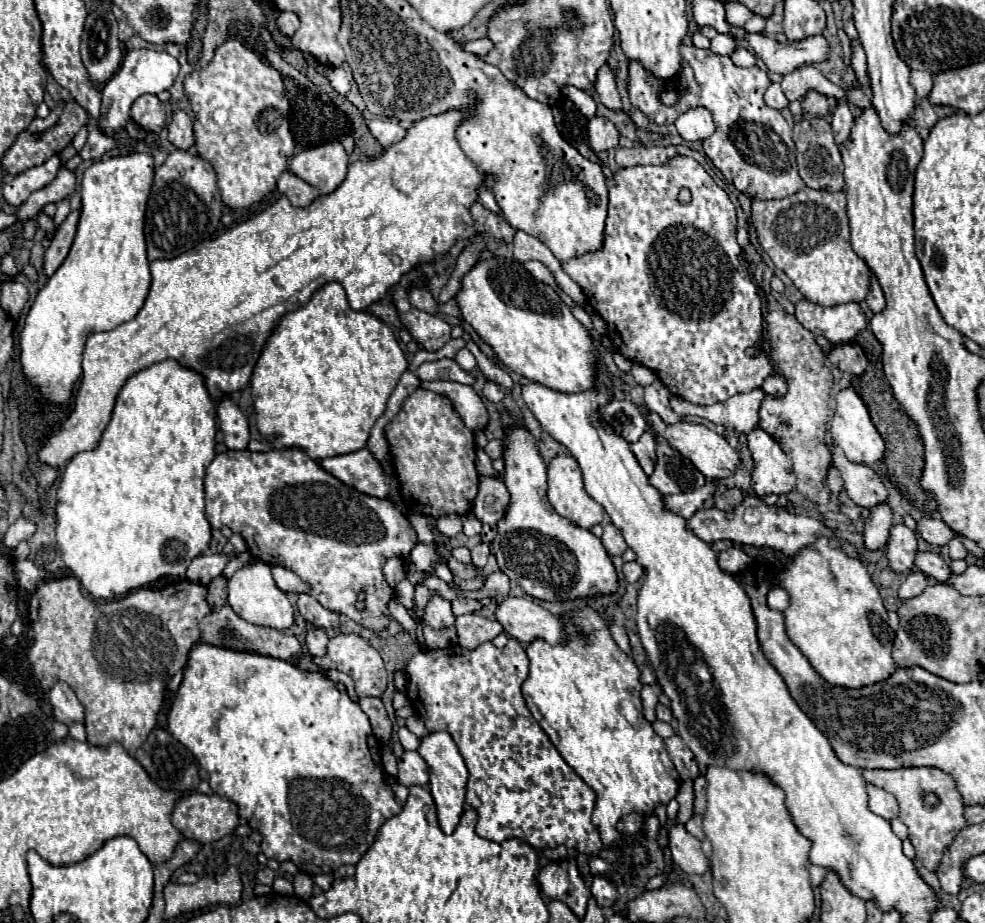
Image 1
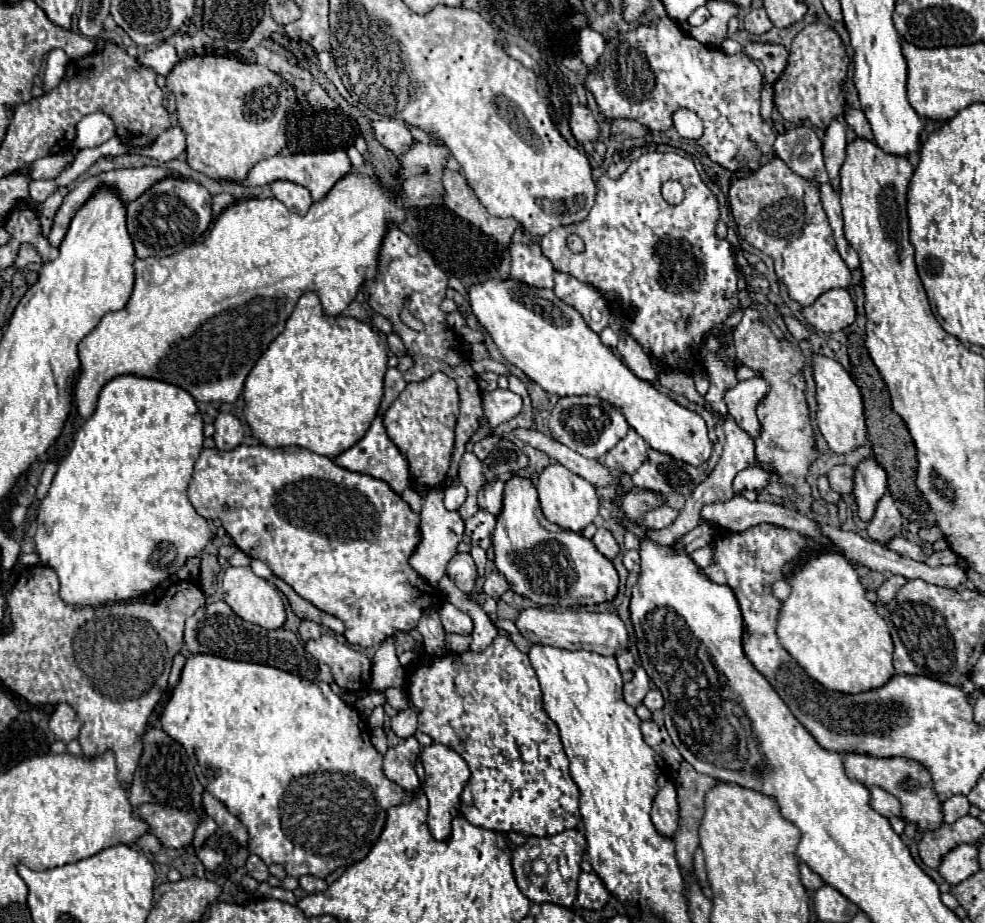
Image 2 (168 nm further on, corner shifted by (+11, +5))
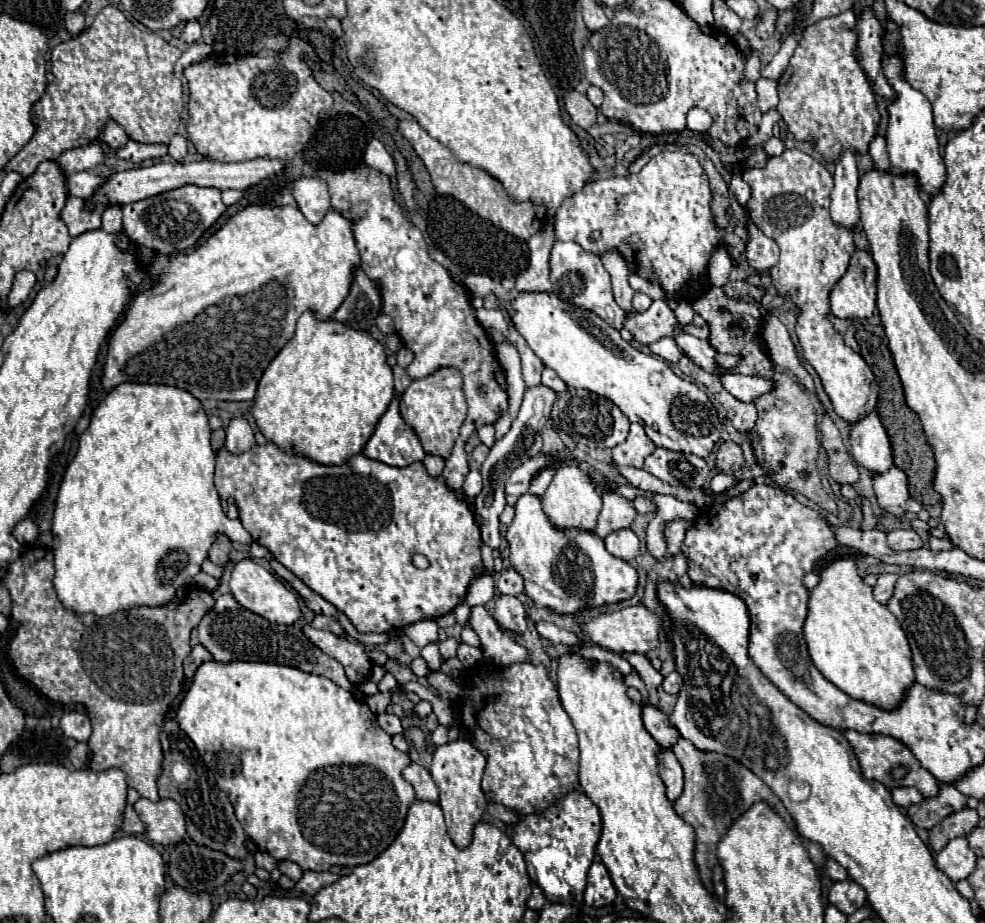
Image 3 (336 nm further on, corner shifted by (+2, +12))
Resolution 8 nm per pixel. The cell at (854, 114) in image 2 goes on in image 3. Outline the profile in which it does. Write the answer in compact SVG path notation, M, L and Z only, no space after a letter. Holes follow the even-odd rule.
M876 135L870 143L870 155L874 159L874 167L882 167L882 169L890 169L890 161L888 161L888 151L886 151L886 143L882 135Z

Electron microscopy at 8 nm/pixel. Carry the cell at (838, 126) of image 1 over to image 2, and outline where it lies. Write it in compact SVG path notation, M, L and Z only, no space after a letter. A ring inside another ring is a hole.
M833 120L827 130L825 130L825 138L823 138L823 156L825 156L825 168L829 174L829 184L833 186L833 190L839 192L839 170L845 162L845 128L839 120Z

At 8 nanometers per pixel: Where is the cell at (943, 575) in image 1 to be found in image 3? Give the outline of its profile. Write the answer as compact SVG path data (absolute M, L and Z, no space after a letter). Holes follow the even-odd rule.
M896 529L896 531L890 531L888 533L888 545L894 551L912 551L912 549L922 549L924 547L922 539L912 529Z

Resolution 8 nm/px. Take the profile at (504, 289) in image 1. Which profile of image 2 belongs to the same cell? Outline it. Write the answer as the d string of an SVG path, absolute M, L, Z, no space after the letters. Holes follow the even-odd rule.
M489 280L485 284L477 284L469 290L469 302L471 302L473 314L477 316L479 324L491 334L491 338L495 340L497 348L501 350L503 358L511 366L525 372L545 392L557 394L557 396L597 396L597 398L609 402L611 406L617 406L621 410L621 414L625 416L625 420L629 422L629 426L635 428L637 434L653 450L669 454L675 460L683 460L691 466L699 466L709 460L713 444L707 436L705 420L697 412L687 410L685 406L677 404L673 398L659 392L659 388L653 386L651 382L637 378L621 362L621 358L617 354L613 354L613 350L609 346L605 346L601 342L599 334L587 326L583 316L577 314L577 310L573 310L573 306L569 306L561 300L557 304L557 296L553 294L553 290L525 286L523 282L517 282L517 280Z

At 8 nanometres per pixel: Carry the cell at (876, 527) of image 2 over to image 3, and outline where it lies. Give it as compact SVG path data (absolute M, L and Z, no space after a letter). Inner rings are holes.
M892 467L882 475L874 475L874 491L876 491L878 505L886 513L894 517L902 517L906 513L906 501L910 497L908 481L898 467Z

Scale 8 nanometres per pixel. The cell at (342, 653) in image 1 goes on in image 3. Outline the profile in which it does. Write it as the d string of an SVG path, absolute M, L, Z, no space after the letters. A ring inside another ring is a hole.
M306 625L302 631L316 647L320 647L326 655L334 657L336 661L340 661L344 665L346 677L350 679L352 685L360 685L370 677L372 661L368 659L364 645L360 645L358 641L352 641L348 637L338 637L332 631L314 629L312 625Z

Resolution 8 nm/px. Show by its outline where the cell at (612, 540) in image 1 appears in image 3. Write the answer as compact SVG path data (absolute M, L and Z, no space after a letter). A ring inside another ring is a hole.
M632 529L612 531L608 537L604 537L604 543L606 543L606 549L614 557L624 559L624 561L634 559L638 555L638 551L640 551L640 541L638 541L638 537L634 535Z

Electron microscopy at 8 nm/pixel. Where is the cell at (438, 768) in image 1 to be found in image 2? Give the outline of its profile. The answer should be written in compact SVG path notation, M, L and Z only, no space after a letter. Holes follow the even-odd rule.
M431 744L421 750L423 766L425 766L425 786L423 792L429 800L429 830L435 840L447 840L451 834L451 822L455 816L459 816L459 806L461 806L461 792L465 784L469 782L469 766L467 762L449 746L443 744Z

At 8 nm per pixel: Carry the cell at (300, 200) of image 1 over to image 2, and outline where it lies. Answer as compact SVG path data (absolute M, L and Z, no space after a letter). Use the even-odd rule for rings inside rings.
M277 180L271 184L271 190L273 190L273 196L279 202L283 202L289 210L293 210L295 214L305 214L305 210L309 210L309 206L313 204L309 190L299 184Z

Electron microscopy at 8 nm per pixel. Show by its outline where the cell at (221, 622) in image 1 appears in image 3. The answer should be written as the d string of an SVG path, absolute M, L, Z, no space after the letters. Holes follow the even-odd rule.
M224 593L216 599L214 607L202 617L198 625L198 639L200 643L210 651L214 661L230 663L230 661L266 661L266 663L278 663L278 665L290 665L300 671L322 675L332 679L336 685L346 687L352 691L352 683L344 675L344 667L320 651L310 639L302 633L300 625L278 625L270 623L264 617L244 609L230 593Z

